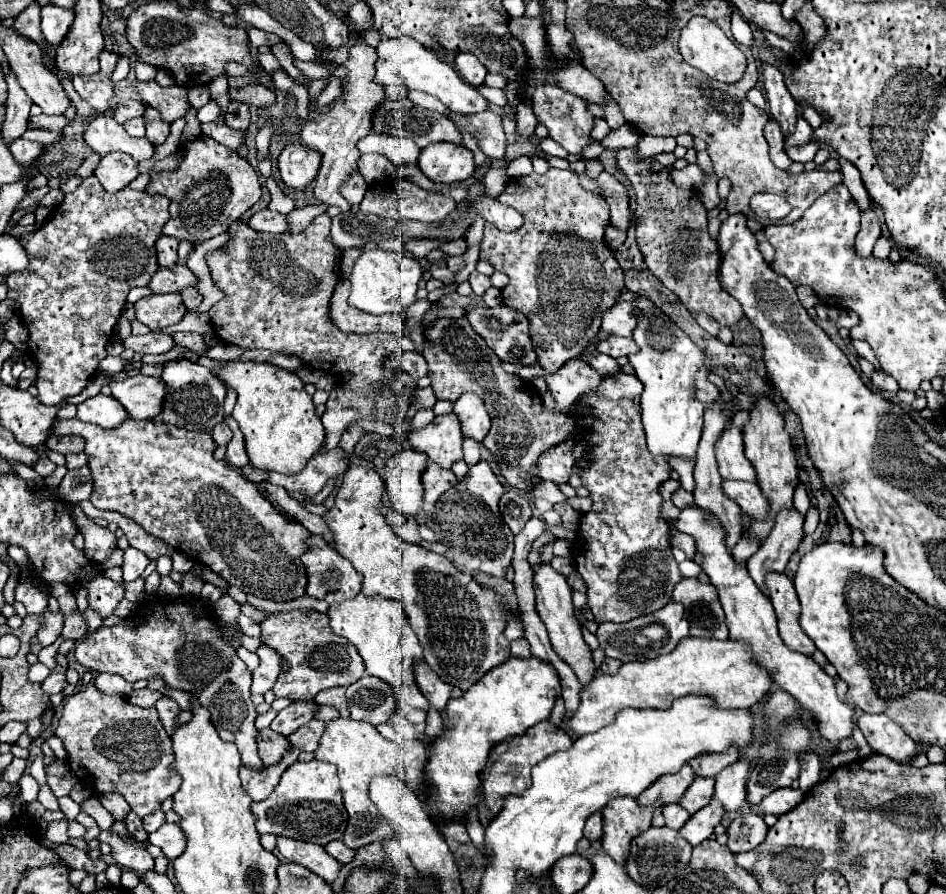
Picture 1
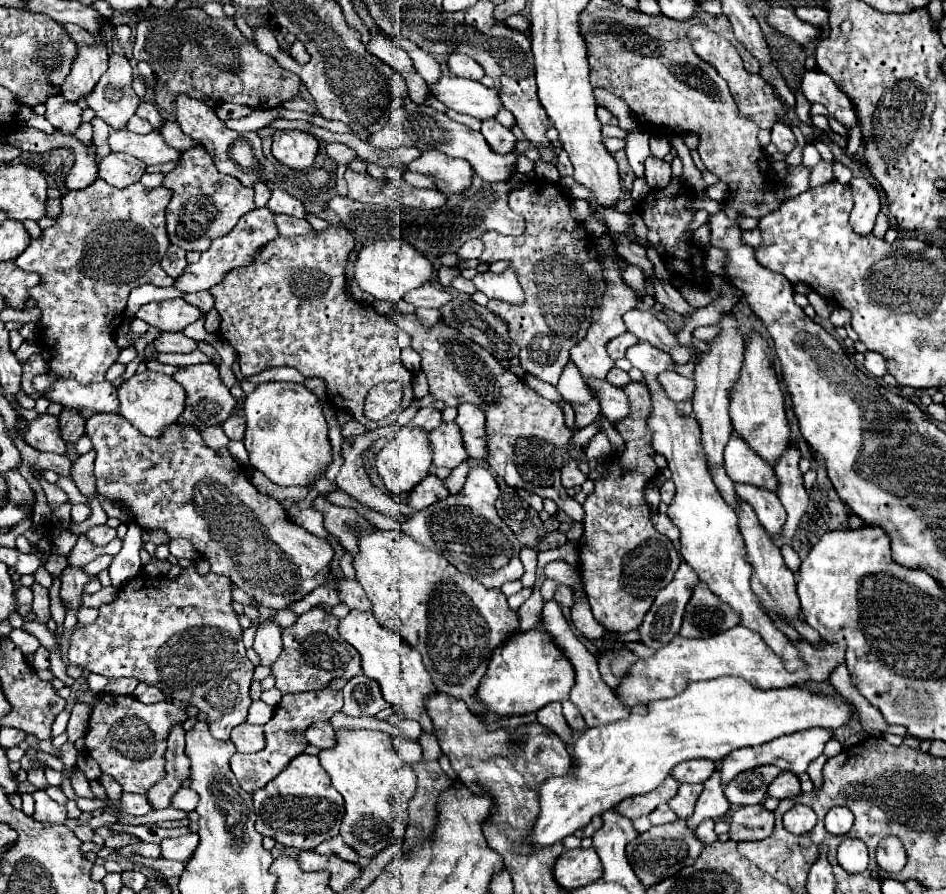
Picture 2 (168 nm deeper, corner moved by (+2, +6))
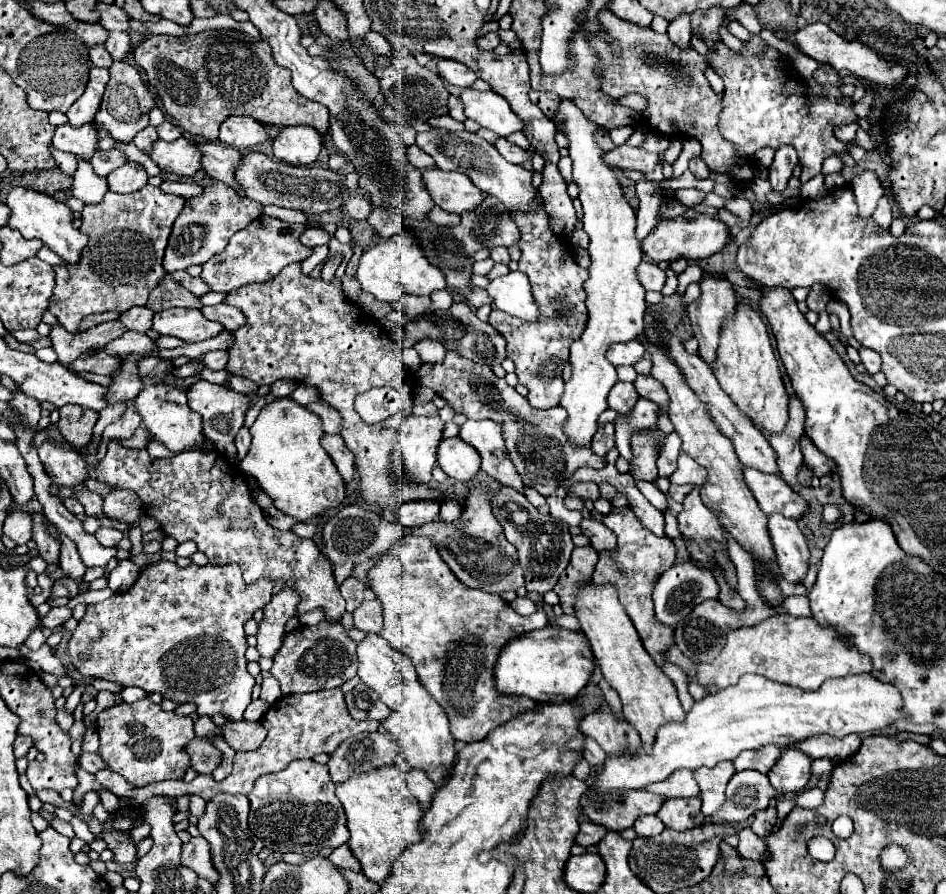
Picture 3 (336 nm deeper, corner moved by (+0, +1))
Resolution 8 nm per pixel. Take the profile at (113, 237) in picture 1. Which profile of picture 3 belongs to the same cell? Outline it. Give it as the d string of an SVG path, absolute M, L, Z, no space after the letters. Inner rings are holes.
M147 184L141 190L131 192L131 194L117 194L109 190L103 202L85 206L81 232L89 236L89 244L83 250L83 260L79 264L63 264L55 268L57 284L55 284L55 292L53 292L51 308L49 308L67 332L75 334L79 328L79 322L89 314L99 314L107 310L121 314L121 312L127 312L129 308L145 306L149 292L165 276L163 266L161 266L163 250L167 246L171 226L177 220L177 216L183 212L185 202L187 200L181 196L165 194L161 188Z

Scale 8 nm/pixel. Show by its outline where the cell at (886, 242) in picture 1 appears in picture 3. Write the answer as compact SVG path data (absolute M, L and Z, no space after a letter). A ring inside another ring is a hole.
M881 196L881 198L879 198L873 218L875 218L875 220L877 220L877 224L879 224L879 226L883 226L883 228L889 228L889 226L891 226L893 216L891 216L891 204L889 204L887 196Z

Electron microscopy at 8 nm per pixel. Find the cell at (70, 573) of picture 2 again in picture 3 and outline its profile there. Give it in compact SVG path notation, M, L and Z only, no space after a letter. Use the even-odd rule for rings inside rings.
M51 522L47 524L47 532L49 532L55 540L59 540L59 544L61 544L61 562L59 562L61 570L63 570L67 576L71 576L73 580L81 582L81 578L83 578L83 574L85 574L85 568L83 568L83 562L79 560L79 552L77 552L77 548L75 548L75 542L69 540L67 536L63 536L63 534L55 528L55 524L51 524Z

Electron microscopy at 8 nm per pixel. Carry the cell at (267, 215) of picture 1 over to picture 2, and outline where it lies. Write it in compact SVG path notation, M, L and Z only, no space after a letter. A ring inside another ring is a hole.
M275 213L273 221L275 221L277 229L279 229L279 235L283 235L283 237L289 237L289 235L305 235L305 233L311 231L311 225L305 219L297 219L293 215Z

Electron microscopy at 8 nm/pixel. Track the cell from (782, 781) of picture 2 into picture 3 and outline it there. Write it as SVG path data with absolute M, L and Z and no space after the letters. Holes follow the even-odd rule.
M789 748L779 756L767 776L777 792L797 794L811 778L811 758L797 748Z

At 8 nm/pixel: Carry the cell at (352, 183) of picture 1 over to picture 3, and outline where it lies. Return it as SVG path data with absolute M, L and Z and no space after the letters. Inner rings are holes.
M205 30L195 36L151 36L143 40L139 48L133 50L135 62L145 70L151 88L163 102L165 112L177 120L185 132L201 136L209 142L217 142L219 126L229 116L251 116L261 124L289 126L289 124L309 124L321 134L329 130L329 112L319 102L299 96L291 84L291 72L275 64L271 46L263 40L253 40L239 30Z

